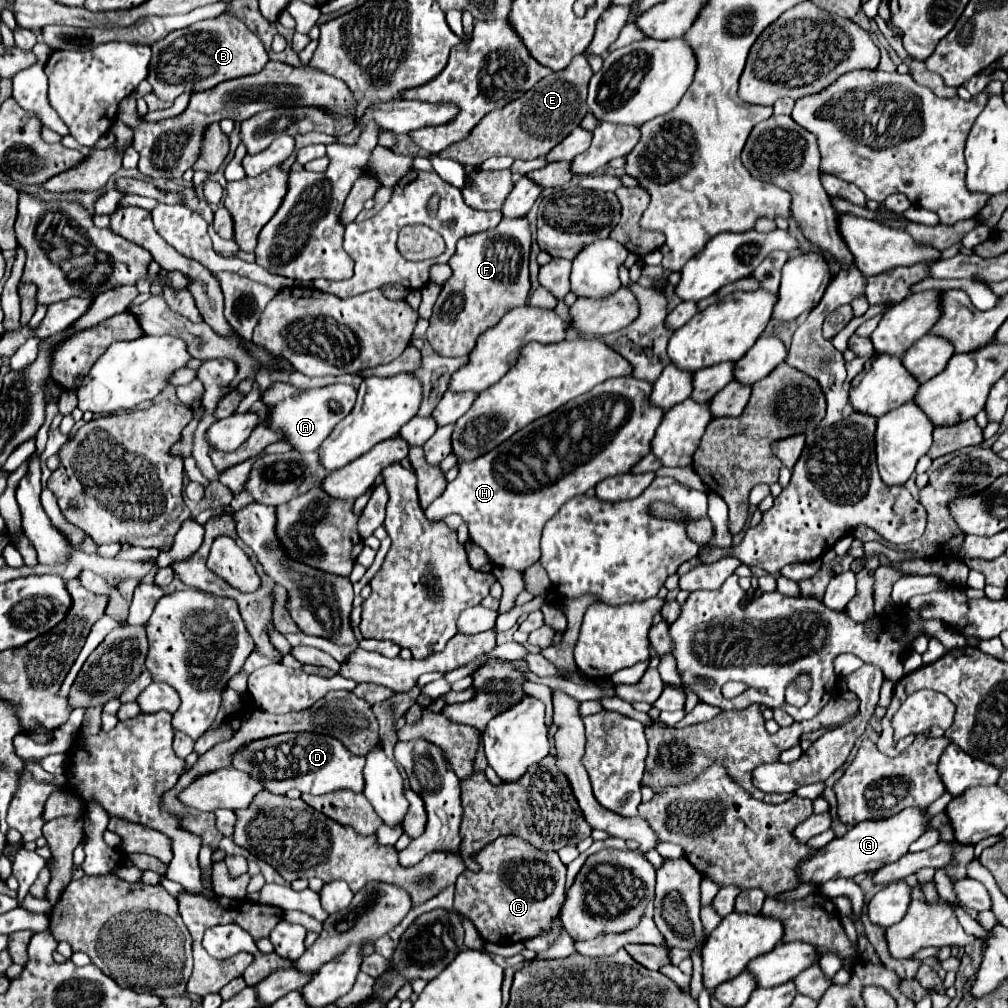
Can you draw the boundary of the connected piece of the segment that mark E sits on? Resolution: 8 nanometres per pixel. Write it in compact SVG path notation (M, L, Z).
M578 55L570 67L558 73L550 73L542 81L536 83L526 95L518 97L510 105L490 111L466 139L452 143L450 147L442 149L438 155L456 159L466 165L466 173L480 167L484 159L494 155L508 155L512 159L536 159L544 157L552 147L556 147L566 135L572 133L574 123L576 127L588 113L586 107L586 93L588 81L592 77L592 69L586 61L586 55Z

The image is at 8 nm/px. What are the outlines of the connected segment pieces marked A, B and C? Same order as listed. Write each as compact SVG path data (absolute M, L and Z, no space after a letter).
M276 381L262 393L262 403L268 409L268 427L282 433L296 451L316 451L316 447L330 435L330 431L352 411L356 389L352 385L336 383L316 389L300 389L290 383Z
M220 15L216 19L208 19L208 21L198 21L192 27L186 29L178 29L172 31L170 35L166 35L162 41L152 45L152 59L150 59L150 69L148 69L148 77L146 81L152 85L152 93L162 99L162 101L174 101L178 95L182 93L198 93L198 91L206 91L216 87L222 81L228 79L236 79L236 77L244 77L244 75L252 75L262 71L262 67L268 63L268 53L262 47L262 41L238 19L230 17L230 15Z
M502 835L492 843L484 845L474 855L474 861L480 865L480 871L468 869L456 879L454 909L462 911L466 917L472 919L484 941L510 945L550 929L550 919L558 915L558 907L562 905L564 887L566 887L566 865L560 861L556 851L538 851L520 837Z

